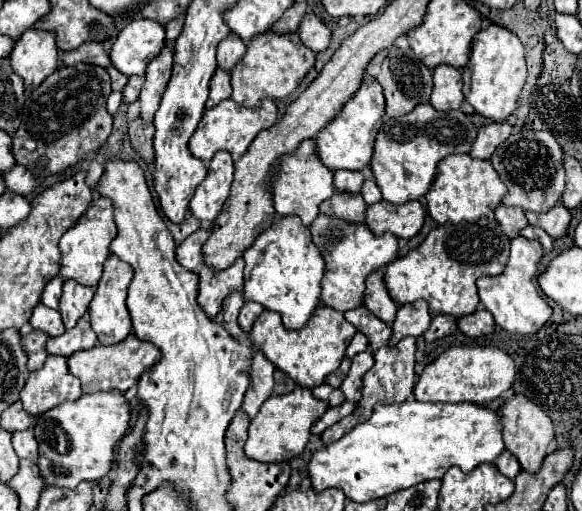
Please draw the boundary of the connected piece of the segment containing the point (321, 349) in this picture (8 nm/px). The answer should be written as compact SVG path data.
M320 303L312 313L312 319L298 331L286 329L276 311L264 311L256 319L250 331L250 339L254 345L260 347L260 351L276 369L290 375L296 381L296 385L312 389L316 385L322 385L328 373L340 367L348 341L352 339L354 333L356 333L356 327L350 325L340 311L334 311L332 307L326 307Z

